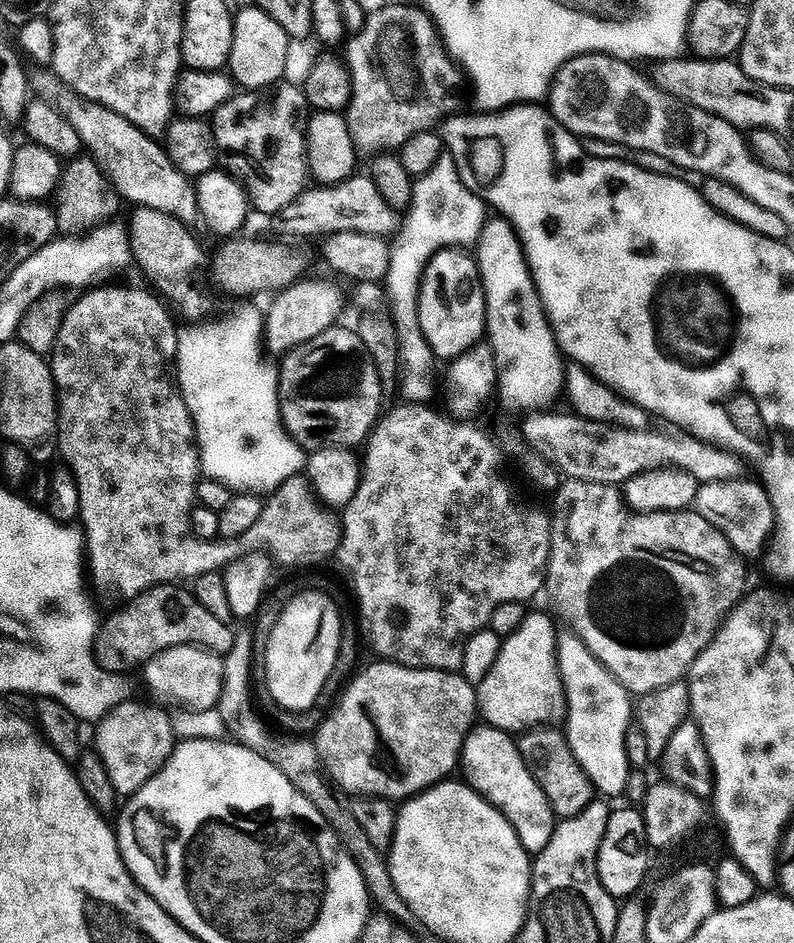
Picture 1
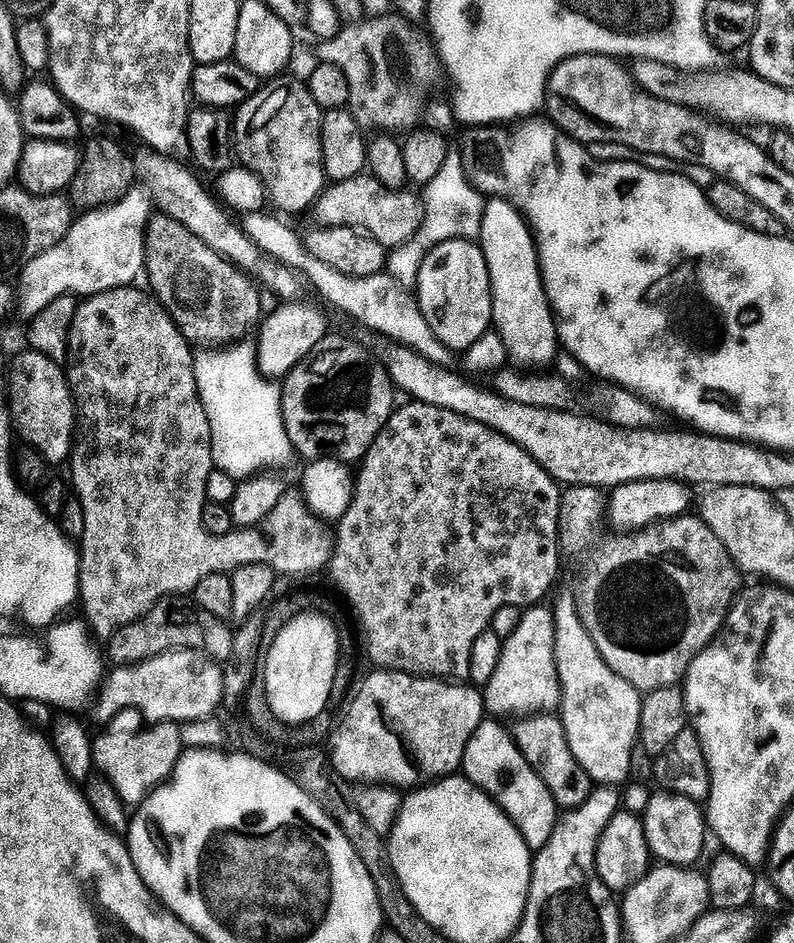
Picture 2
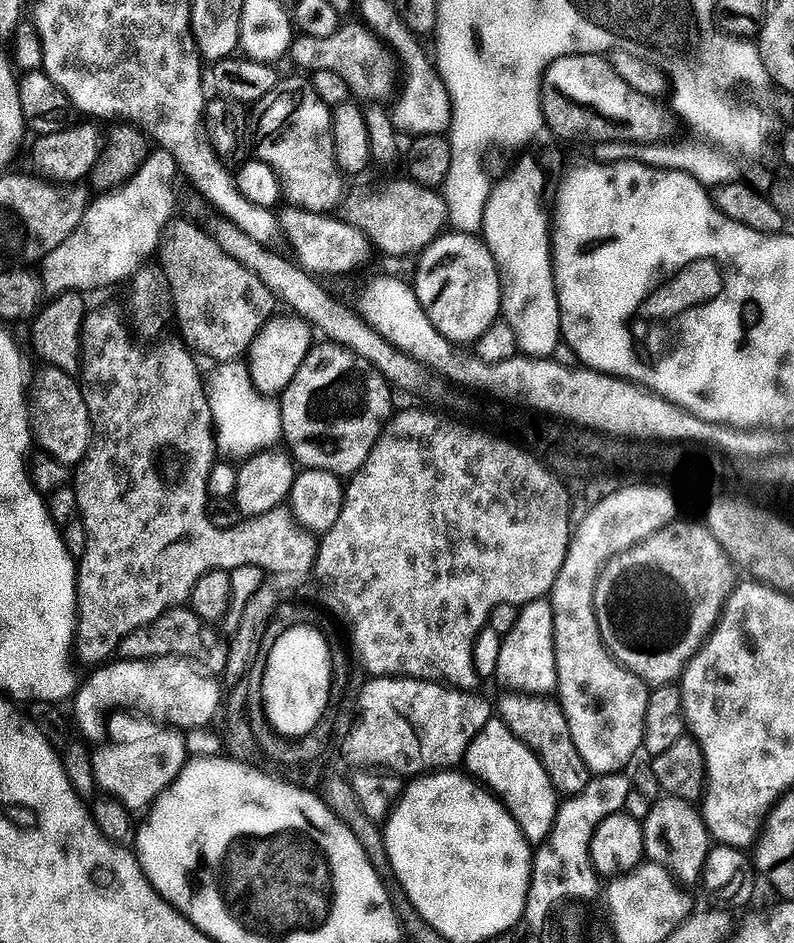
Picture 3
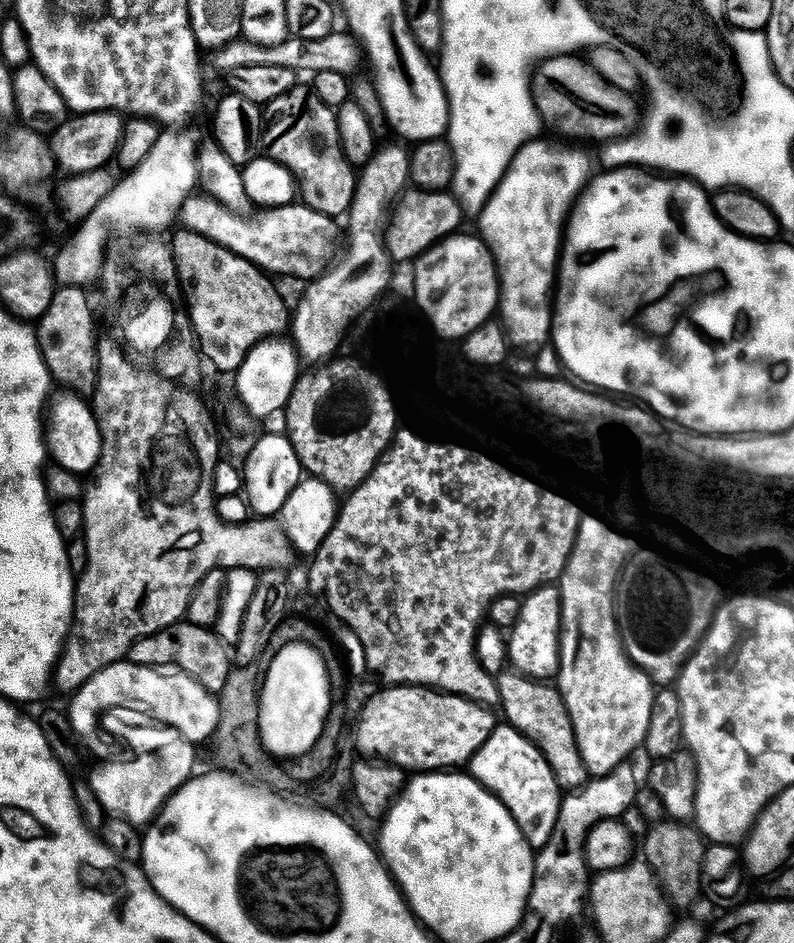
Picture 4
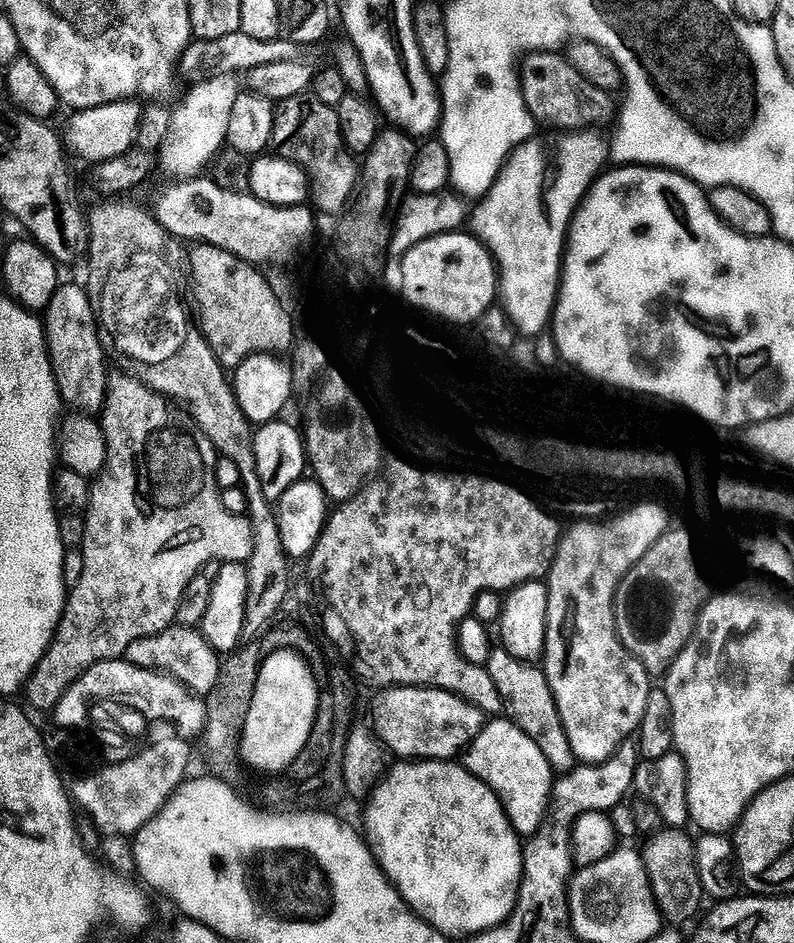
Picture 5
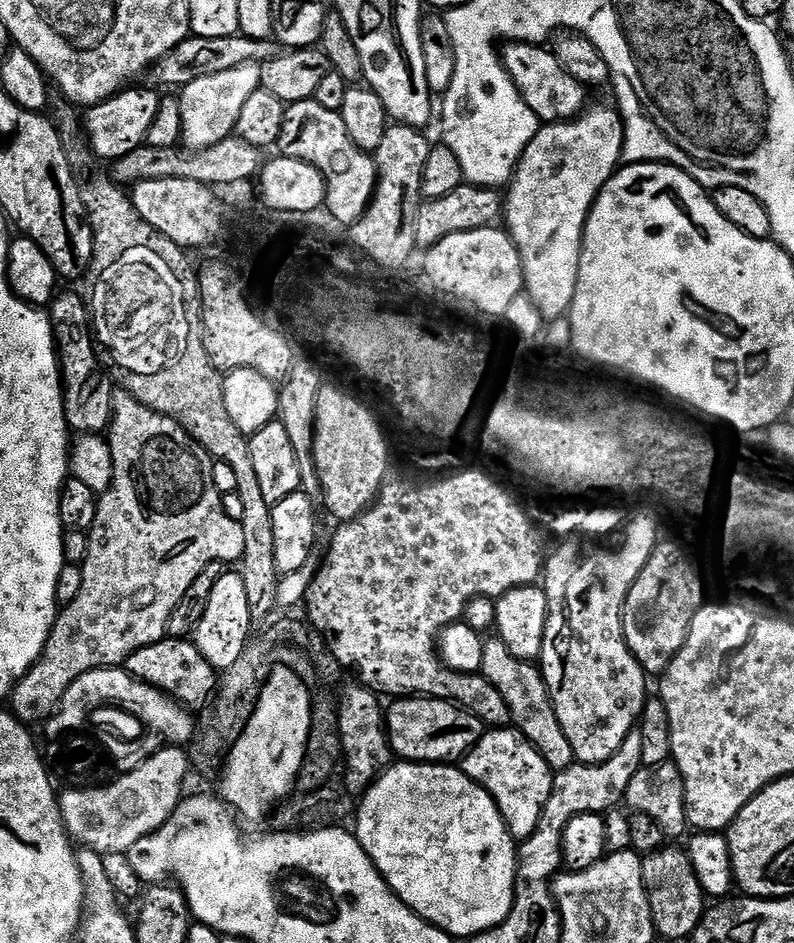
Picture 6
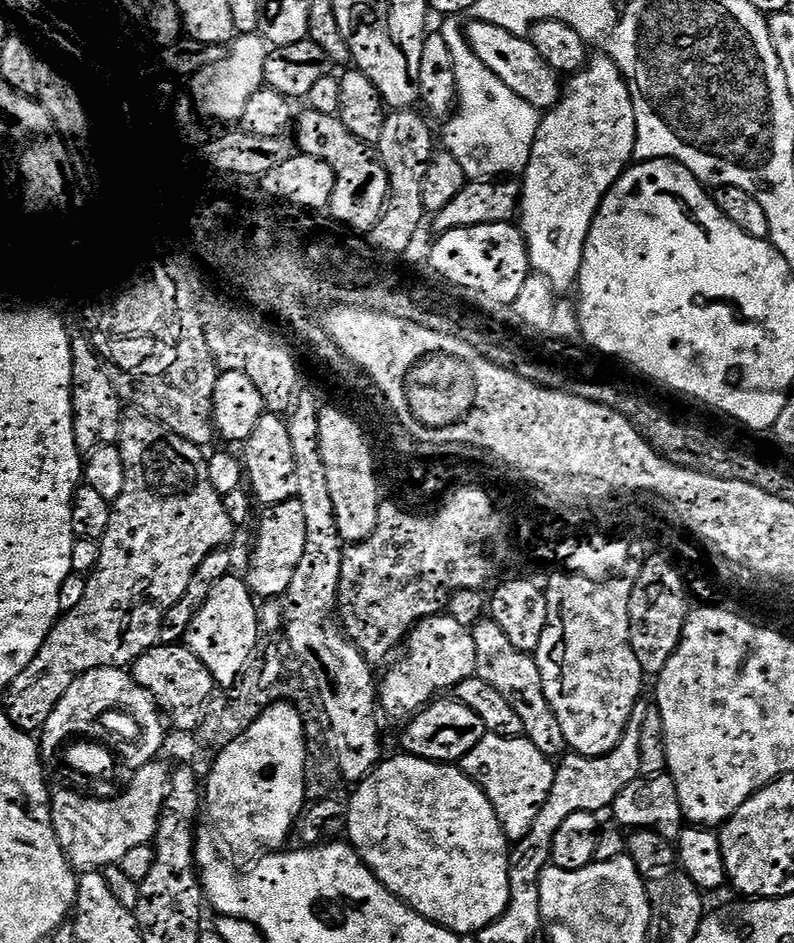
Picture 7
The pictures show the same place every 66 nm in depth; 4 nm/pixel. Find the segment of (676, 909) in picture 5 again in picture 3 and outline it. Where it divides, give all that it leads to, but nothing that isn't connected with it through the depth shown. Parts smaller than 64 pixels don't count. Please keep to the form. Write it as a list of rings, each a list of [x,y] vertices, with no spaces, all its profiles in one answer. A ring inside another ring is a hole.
[[[660,798],[651,805],[649,816],[642,822],[644,826],[644,854],[651,863],[661,864],[681,883],[692,886],[701,879],[708,853],[714,841],[708,831],[704,817],[696,812],[686,800]]]

